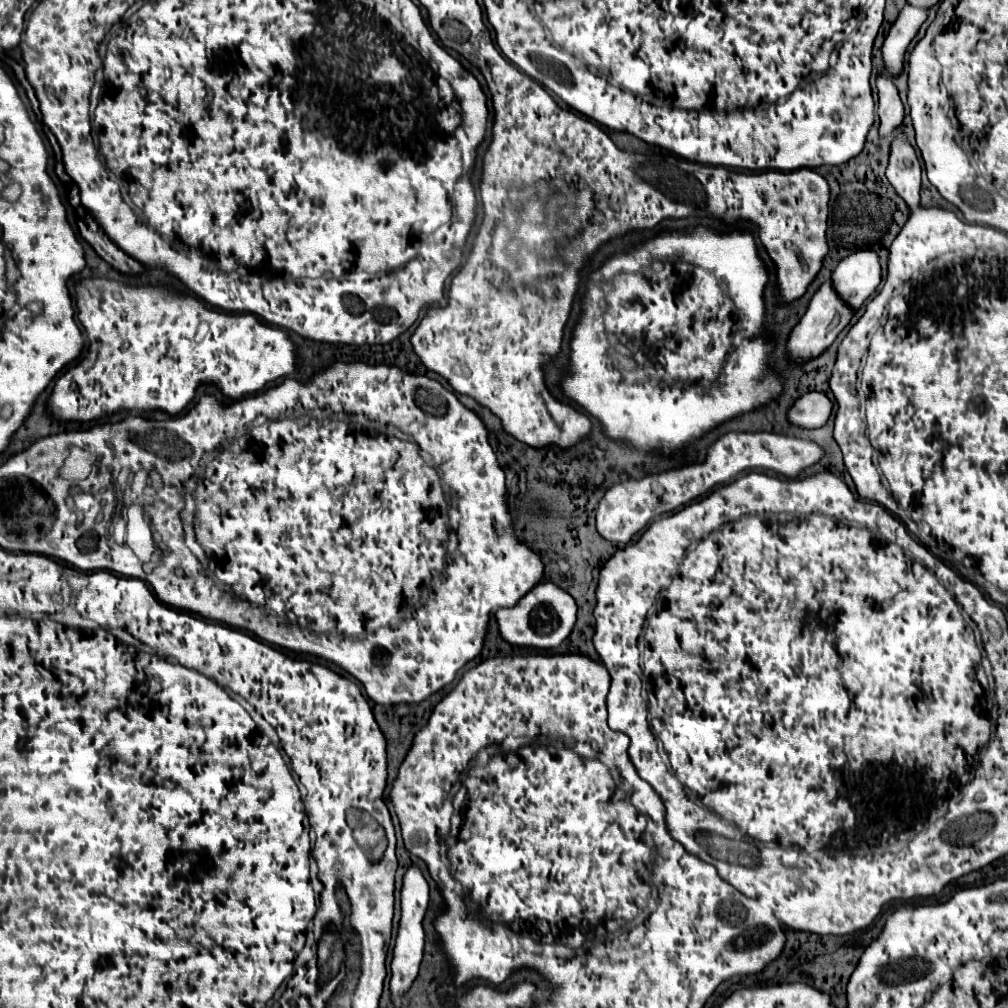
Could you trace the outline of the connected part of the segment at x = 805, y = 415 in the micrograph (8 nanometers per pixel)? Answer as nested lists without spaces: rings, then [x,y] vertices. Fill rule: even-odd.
[[[822,392],[800,396],[786,412],[786,420],[798,428],[820,428],[832,412],[832,402]]]

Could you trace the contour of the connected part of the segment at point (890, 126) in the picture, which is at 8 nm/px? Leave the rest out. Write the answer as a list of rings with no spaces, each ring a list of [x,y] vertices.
[[[886,74],[876,76],[876,92],[878,92],[876,116],[880,120],[878,134],[884,138],[884,136],[890,136],[896,128],[902,126],[902,122],[904,122],[904,104],[898,96],[898,88],[894,86],[892,78],[888,78]]]

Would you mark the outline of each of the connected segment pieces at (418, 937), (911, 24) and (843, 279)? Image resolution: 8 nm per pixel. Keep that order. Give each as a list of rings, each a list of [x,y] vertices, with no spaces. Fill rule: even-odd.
[[[410,864],[406,868],[404,874],[404,882],[402,882],[402,892],[400,892],[400,922],[398,922],[398,936],[394,942],[394,954],[392,954],[392,980],[390,980],[390,990],[392,994],[402,994],[406,992],[414,978],[418,976],[418,966],[422,962],[422,950],[424,950],[424,930],[422,930],[422,920],[428,908],[428,900],[430,900],[430,888],[428,888],[428,880],[424,878],[424,874],[420,872],[420,868],[416,864]]]
[[[906,4],[904,10],[900,12],[898,20],[890,28],[886,42],[882,46],[882,54],[884,54],[884,66],[892,76],[898,76],[902,72],[904,52],[906,52],[908,44],[912,42],[912,38],[916,36],[922,22],[926,20],[926,16],[928,16],[928,10],[912,8],[910,4]]]
[[[860,250],[844,258],[832,272],[832,286],[854,312],[874,294],[880,284],[880,262],[872,250]]]

